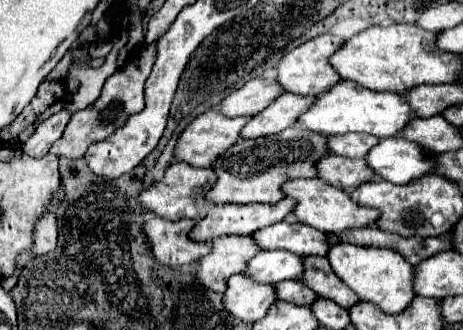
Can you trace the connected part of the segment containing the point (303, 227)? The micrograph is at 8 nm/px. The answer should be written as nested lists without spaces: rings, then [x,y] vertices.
[[[277,222],[253,234],[255,242],[263,250],[289,250],[299,256],[327,256],[331,244],[325,232],[315,230],[303,222]]]

